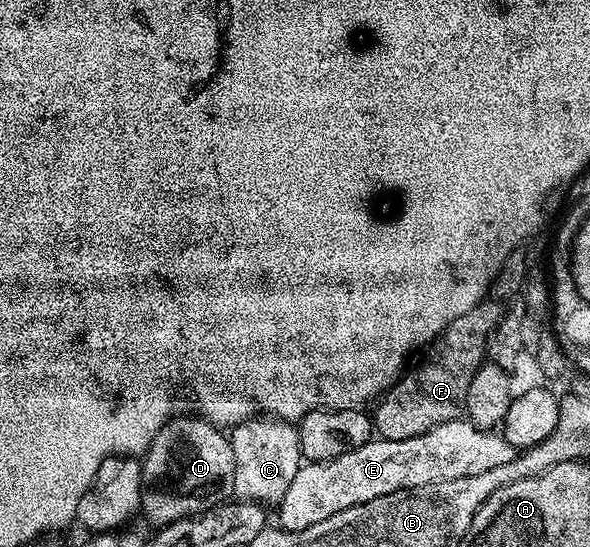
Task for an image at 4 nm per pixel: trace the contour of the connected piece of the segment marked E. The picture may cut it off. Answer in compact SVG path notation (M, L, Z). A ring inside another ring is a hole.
M463 417L405 441L375 437L370 443L352 447L332 459L304 462L277 504L278 526L285 531L309 529L309 525L317 525L353 505L373 501L382 495L489 473L489 469L509 465L516 454L516 448L498 430L482 431Z

